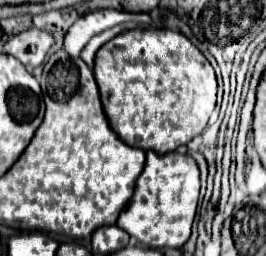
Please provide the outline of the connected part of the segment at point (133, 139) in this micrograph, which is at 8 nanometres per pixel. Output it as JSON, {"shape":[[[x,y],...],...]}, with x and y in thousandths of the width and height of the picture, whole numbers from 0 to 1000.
{"shape":[[[504,109],[398,164],[353,234],[414,500],[481,570],[624,602],[759,523],[812,406],[812,297],[767,211],[669,117]]]}

